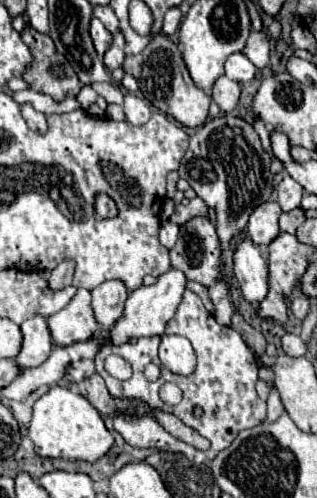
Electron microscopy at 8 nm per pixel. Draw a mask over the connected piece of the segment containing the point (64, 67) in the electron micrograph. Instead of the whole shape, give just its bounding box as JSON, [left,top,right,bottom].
[22,26,82,100]

